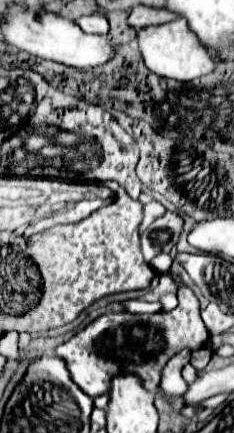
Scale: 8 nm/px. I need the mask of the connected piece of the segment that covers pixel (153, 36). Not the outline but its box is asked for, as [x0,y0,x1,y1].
[137,18,217,82]

